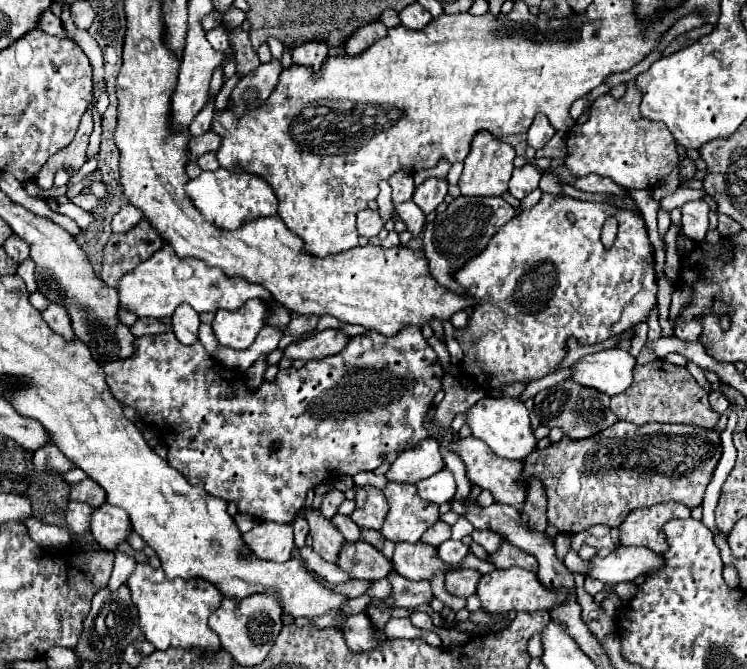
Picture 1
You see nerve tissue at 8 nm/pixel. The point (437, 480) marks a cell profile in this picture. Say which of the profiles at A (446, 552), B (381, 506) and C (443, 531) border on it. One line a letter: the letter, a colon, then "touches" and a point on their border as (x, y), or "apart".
A: apart
B: apart
C: apart

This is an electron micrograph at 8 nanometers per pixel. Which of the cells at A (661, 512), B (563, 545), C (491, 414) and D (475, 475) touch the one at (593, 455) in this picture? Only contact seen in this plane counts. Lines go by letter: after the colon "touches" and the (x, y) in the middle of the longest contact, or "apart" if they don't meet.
A: touches (654, 505)
B: touches (565, 533)
C: touches (530, 453)
D: touches (520, 475)

